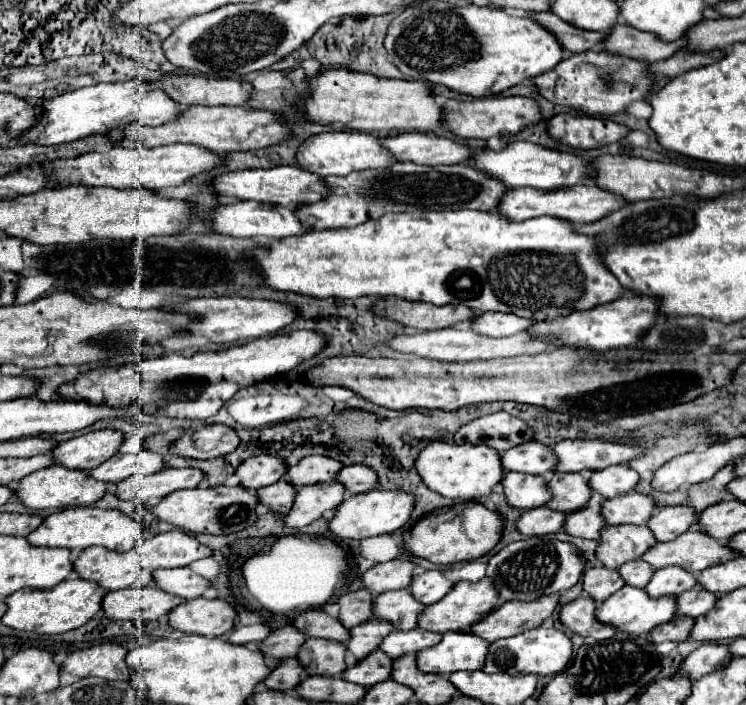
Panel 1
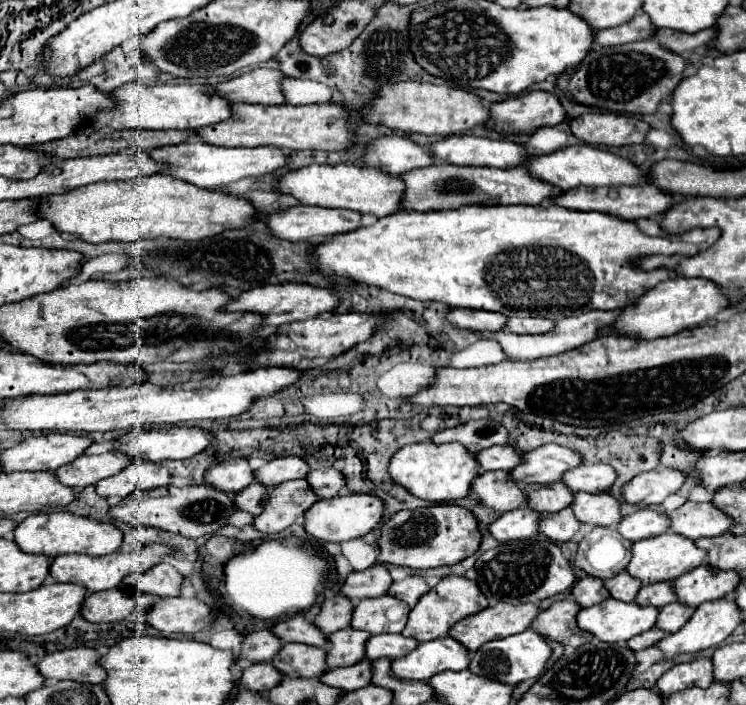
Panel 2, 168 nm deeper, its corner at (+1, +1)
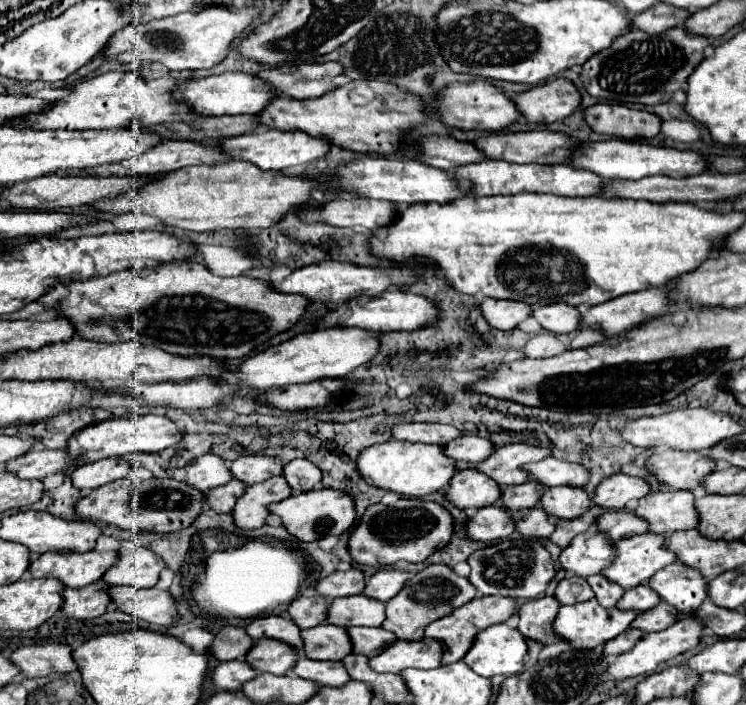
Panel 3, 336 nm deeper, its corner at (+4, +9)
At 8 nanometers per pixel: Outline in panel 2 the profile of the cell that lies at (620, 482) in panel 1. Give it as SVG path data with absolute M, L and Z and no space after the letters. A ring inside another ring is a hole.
M581 464L581 466L575 466L573 470L567 470L561 482L569 486L569 490L573 492L583 490L591 494L601 494L611 488L615 478L617 478L615 470L607 464Z

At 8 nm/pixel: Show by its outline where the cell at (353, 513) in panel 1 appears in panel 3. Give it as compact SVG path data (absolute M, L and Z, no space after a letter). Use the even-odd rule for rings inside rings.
M320 488L320 490L302 492L298 496L290 496L282 502L270 506L270 512L280 516L286 530L302 542L320 540L320 538L330 536L330 534L342 534L356 522L354 498L342 490L332 490L332 488Z

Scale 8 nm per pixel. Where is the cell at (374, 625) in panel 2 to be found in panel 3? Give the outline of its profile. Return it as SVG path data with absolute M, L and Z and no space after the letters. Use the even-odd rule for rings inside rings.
M364 594L360 596L346 596L346 598L336 598L330 604L328 610L328 622L336 626L382 626L386 614L386 602L368 598Z

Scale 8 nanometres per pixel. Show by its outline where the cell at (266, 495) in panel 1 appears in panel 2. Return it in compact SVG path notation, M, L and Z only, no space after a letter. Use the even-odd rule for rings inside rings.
M251 482L245 490L241 490L235 496L233 504L235 504L235 508L245 510L245 512L257 516L257 514L261 514L265 500L267 500L267 488L265 486L259 486L257 482Z

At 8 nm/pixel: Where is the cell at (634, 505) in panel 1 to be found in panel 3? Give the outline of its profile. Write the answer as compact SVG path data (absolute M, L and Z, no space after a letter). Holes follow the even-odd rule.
M558 486L558 488L548 488L540 500L540 506L556 518L578 518L586 514L592 506L590 496L586 490L576 488L576 486Z

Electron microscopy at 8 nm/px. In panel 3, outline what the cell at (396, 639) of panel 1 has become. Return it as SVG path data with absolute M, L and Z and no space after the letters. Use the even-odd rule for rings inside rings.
M348 628L348 634L352 638L354 652L366 654L366 656L378 656L382 648L390 646L396 640L396 634L384 630L384 628Z

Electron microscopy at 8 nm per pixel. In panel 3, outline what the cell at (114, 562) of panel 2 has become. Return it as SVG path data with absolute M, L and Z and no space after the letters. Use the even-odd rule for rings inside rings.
M46 552L32 560L34 578L56 578L68 588L82 588L100 580L118 562L118 552Z

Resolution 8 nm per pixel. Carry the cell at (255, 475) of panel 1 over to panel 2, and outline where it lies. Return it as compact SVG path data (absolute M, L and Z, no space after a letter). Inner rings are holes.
M233 458L229 462L219 462L205 472L205 484L221 490L225 494L237 494L253 482L253 468L245 458Z

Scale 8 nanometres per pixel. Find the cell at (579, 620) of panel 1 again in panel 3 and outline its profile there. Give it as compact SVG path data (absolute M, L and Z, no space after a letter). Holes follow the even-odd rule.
M542 596L542 598L530 600L524 606L520 606L520 610L518 610L518 616L520 616L518 630L526 638L538 640L542 644L568 642L568 640L560 638L552 628L558 610L560 610L560 602L554 596Z

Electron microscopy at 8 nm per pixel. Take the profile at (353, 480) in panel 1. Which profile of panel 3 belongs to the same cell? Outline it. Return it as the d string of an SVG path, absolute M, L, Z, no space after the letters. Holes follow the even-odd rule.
M298 458L284 466L284 478L294 492L308 492L320 486L322 470L310 460Z

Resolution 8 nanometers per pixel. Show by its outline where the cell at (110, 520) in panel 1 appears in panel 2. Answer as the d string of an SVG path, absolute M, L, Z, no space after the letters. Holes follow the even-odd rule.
M49 512L49 514L33 514L27 516L15 528L15 544L29 554L43 554L47 558L55 558L61 554L89 554L103 556L113 554L123 540L121 530L117 530L109 522L97 522L91 518L75 516L69 512Z

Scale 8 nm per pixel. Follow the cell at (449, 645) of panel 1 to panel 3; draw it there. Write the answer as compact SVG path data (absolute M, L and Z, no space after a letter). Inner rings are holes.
M422 638L418 642L396 640L382 654L370 658L370 666L376 672L400 674L406 668L438 668L442 666L442 642L434 638Z

